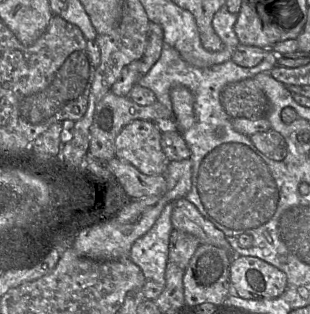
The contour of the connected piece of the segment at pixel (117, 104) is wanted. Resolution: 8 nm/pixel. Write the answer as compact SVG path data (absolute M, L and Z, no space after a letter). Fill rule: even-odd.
M110 91L95 108L89 153L95 158L109 161L115 157L115 139L127 124L134 120L158 119L174 119L173 106L166 107L158 101L140 106L128 96L120 97Z

